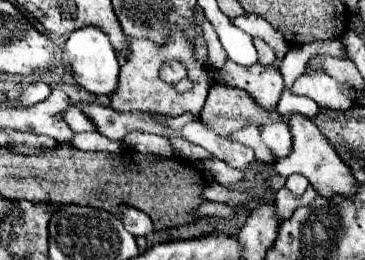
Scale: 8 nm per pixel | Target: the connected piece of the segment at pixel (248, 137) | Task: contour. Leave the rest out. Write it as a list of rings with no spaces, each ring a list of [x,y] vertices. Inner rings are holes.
[[[252,125],[252,127],[242,127],[242,129],[236,131],[234,135],[228,135],[228,139],[252,147],[256,153],[260,153],[260,155],[256,155],[256,157],[262,159],[262,161],[274,161],[274,155],[270,155],[270,151],[266,151],[266,149],[262,147],[260,127],[254,127],[254,125]],[[264,153],[266,153],[266,155],[264,155]]]

